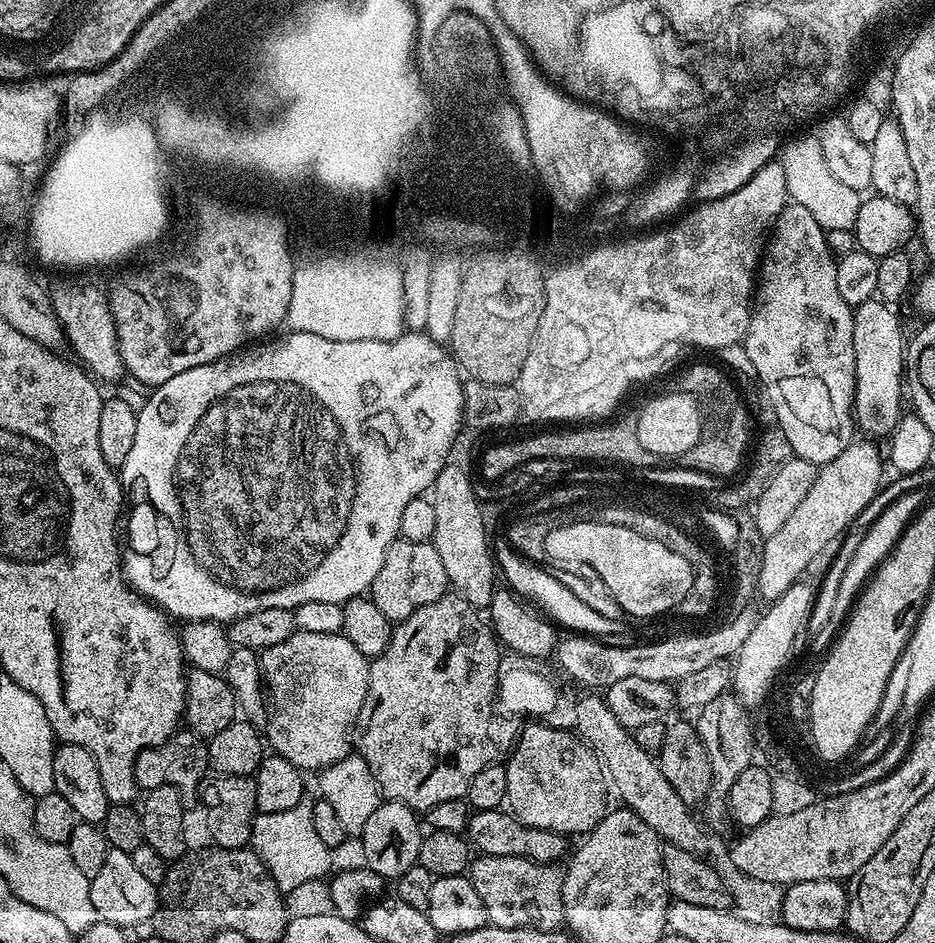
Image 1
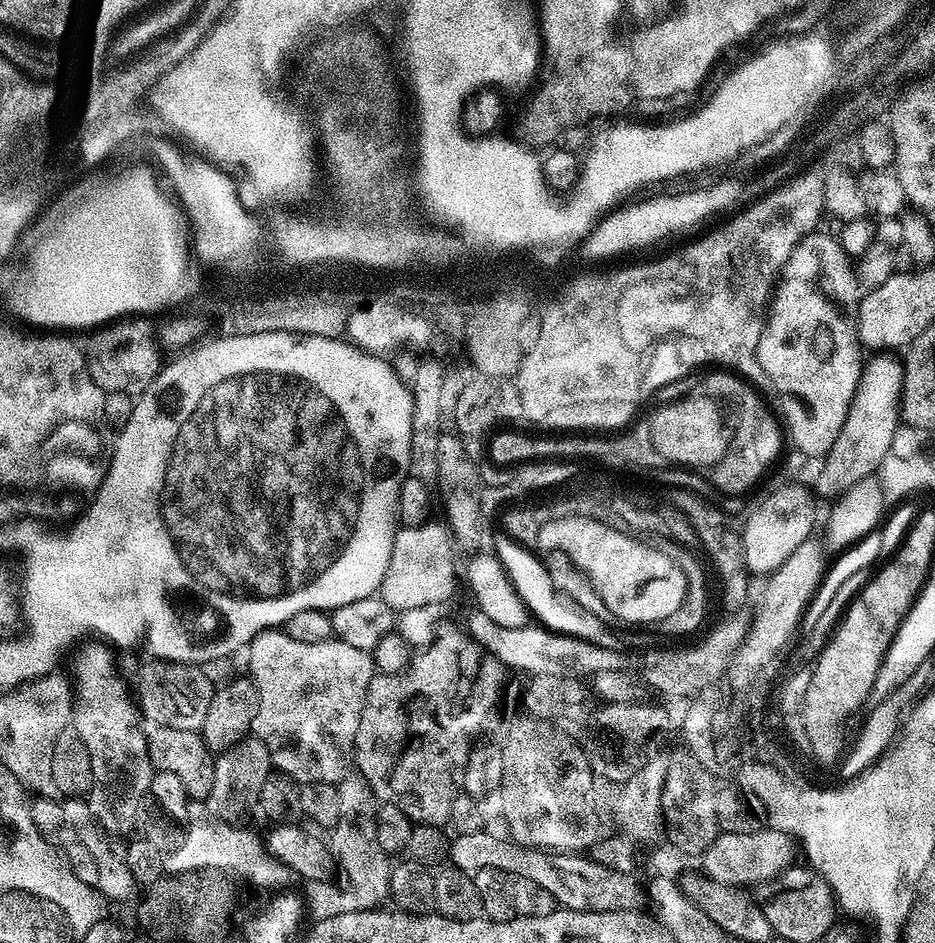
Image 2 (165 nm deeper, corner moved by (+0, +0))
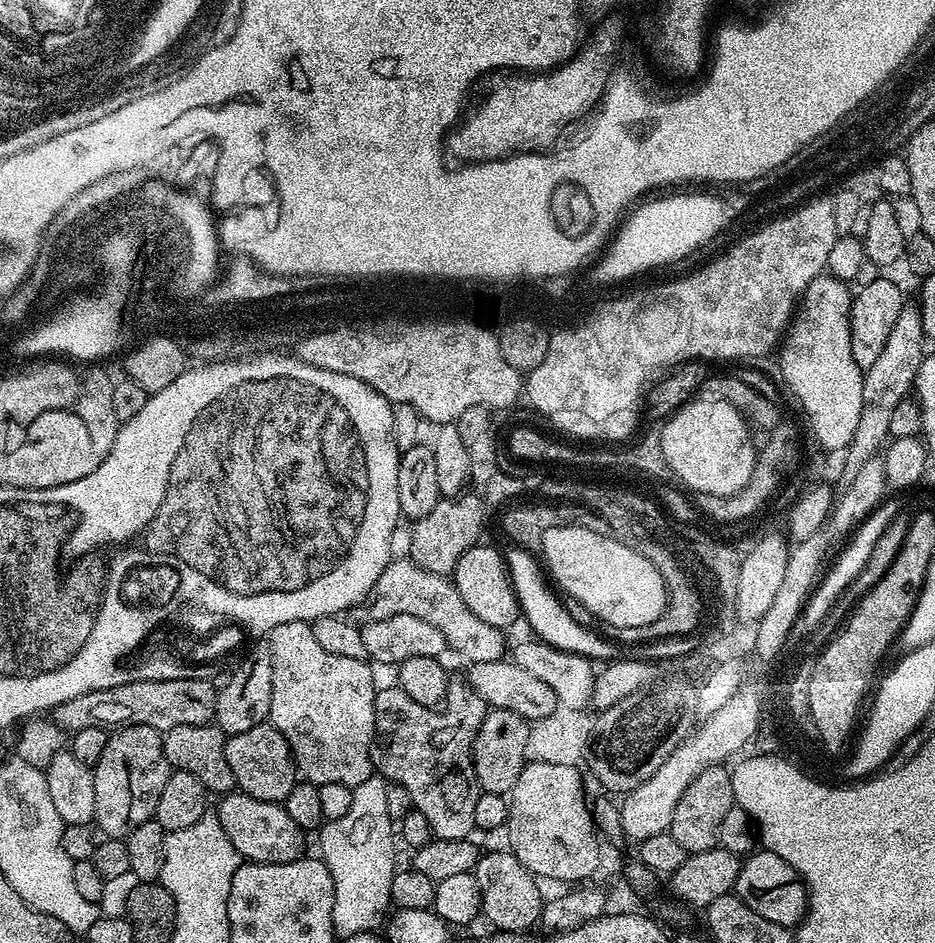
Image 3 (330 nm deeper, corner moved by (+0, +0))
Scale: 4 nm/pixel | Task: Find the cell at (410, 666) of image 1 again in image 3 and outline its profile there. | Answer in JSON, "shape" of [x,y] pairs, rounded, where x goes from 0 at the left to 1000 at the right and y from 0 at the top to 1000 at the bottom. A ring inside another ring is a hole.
{"shape":[[[484,720],[477,730],[477,745],[473,753],[453,751],[445,747],[426,727],[407,729],[402,736],[402,783],[398,786],[398,812],[412,828],[430,834],[439,842],[444,860],[456,863],[462,885],[468,891],[498,891],[510,881],[507,859],[516,839],[509,830],[508,814],[505,811],[505,789],[508,778],[516,770],[523,748],[495,720]]]}

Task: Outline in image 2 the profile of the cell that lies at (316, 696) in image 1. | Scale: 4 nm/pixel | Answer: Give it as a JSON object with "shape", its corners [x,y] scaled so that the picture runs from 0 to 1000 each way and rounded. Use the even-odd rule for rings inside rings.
{"shape":[[[302,668],[277,670],[265,683],[263,695],[264,716],[274,729],[274,760],[270,776],[273,784],[289,794],[292,811],[322,834],[336,829],[363,832],[379,814],[381,779],[400,716],[397,695],[358,677],[344,681],[314,681]]]}

